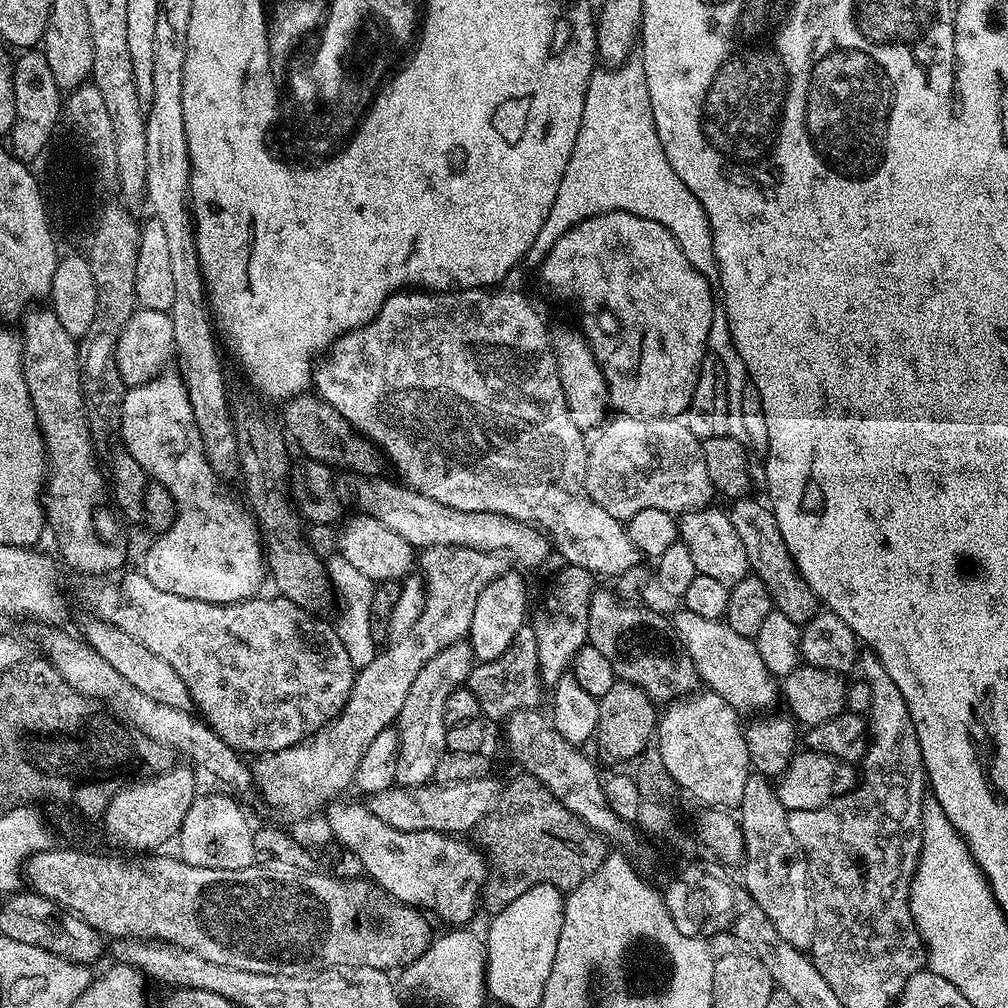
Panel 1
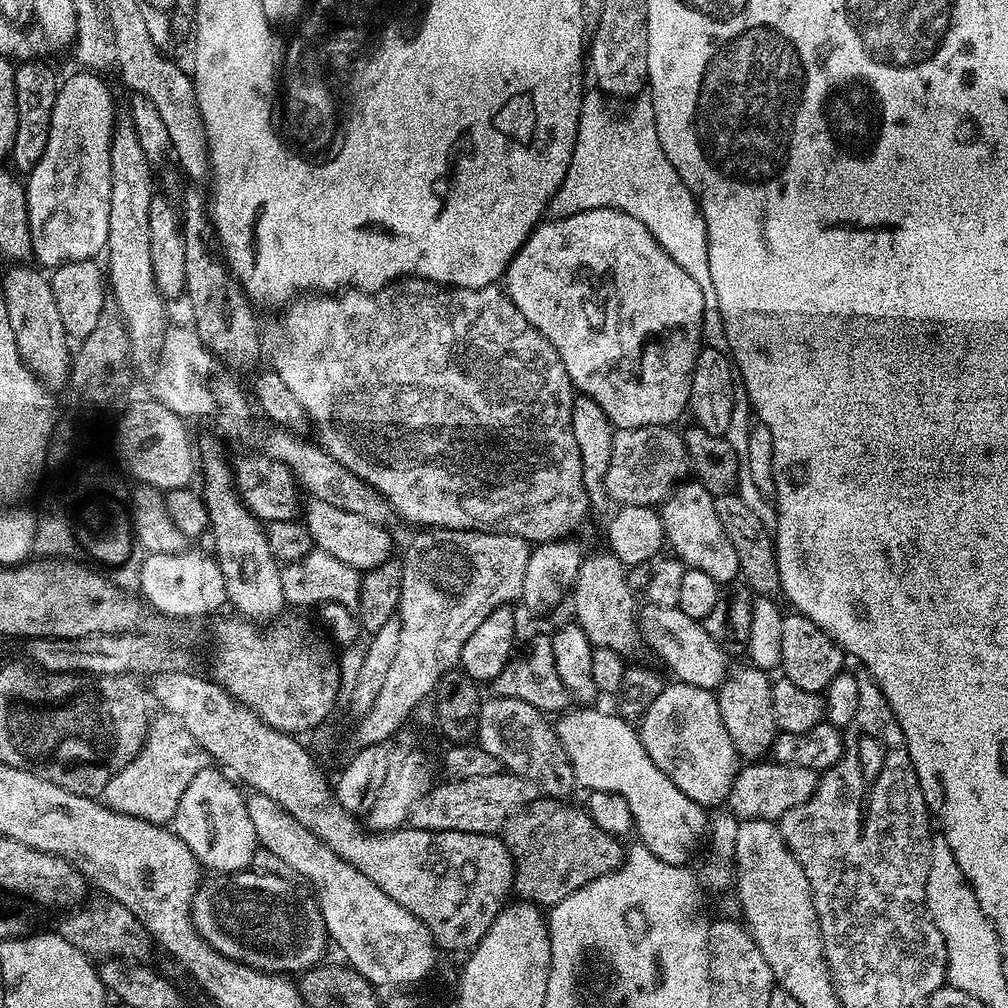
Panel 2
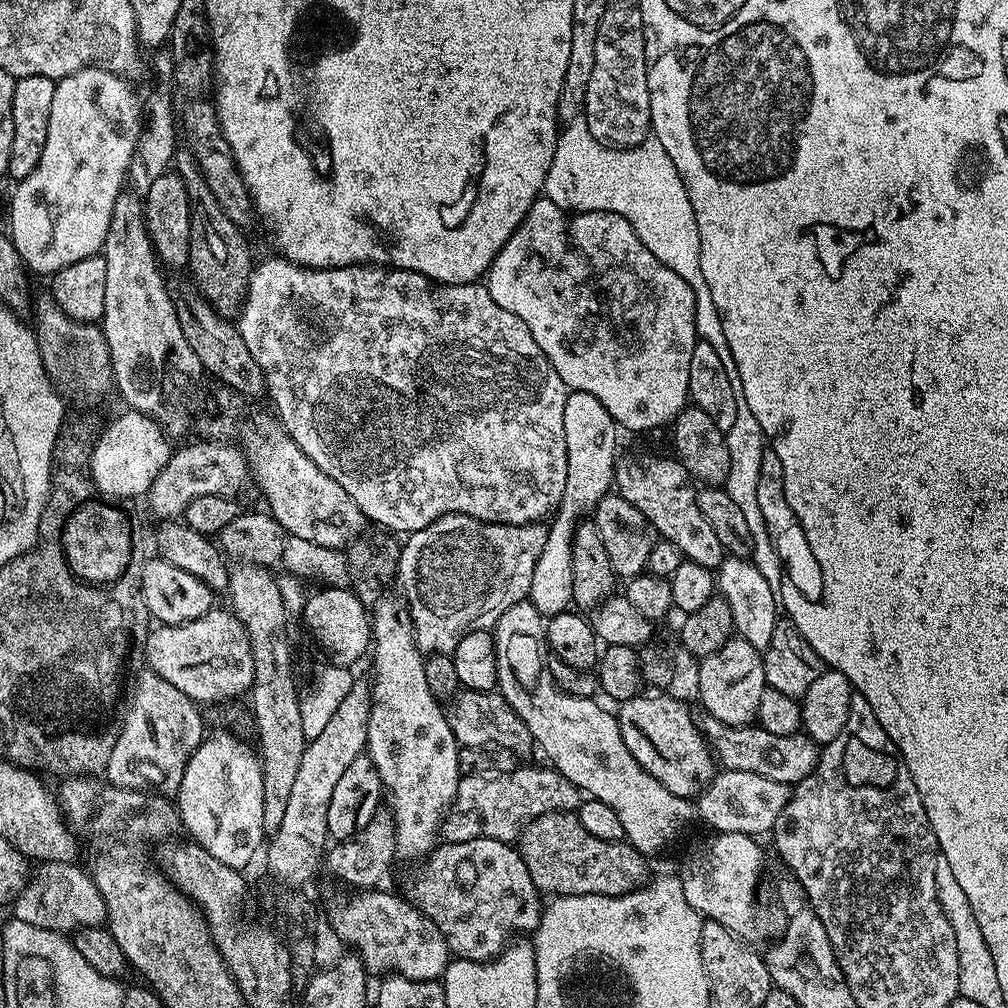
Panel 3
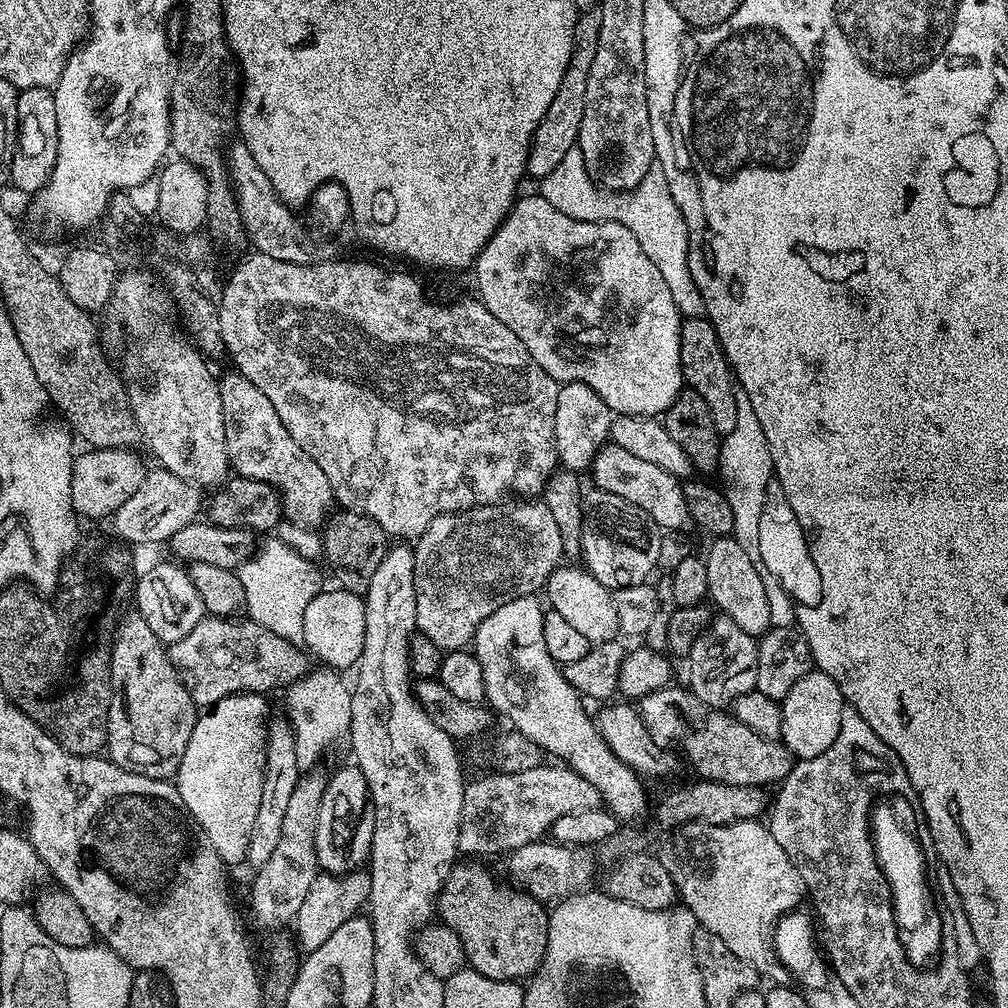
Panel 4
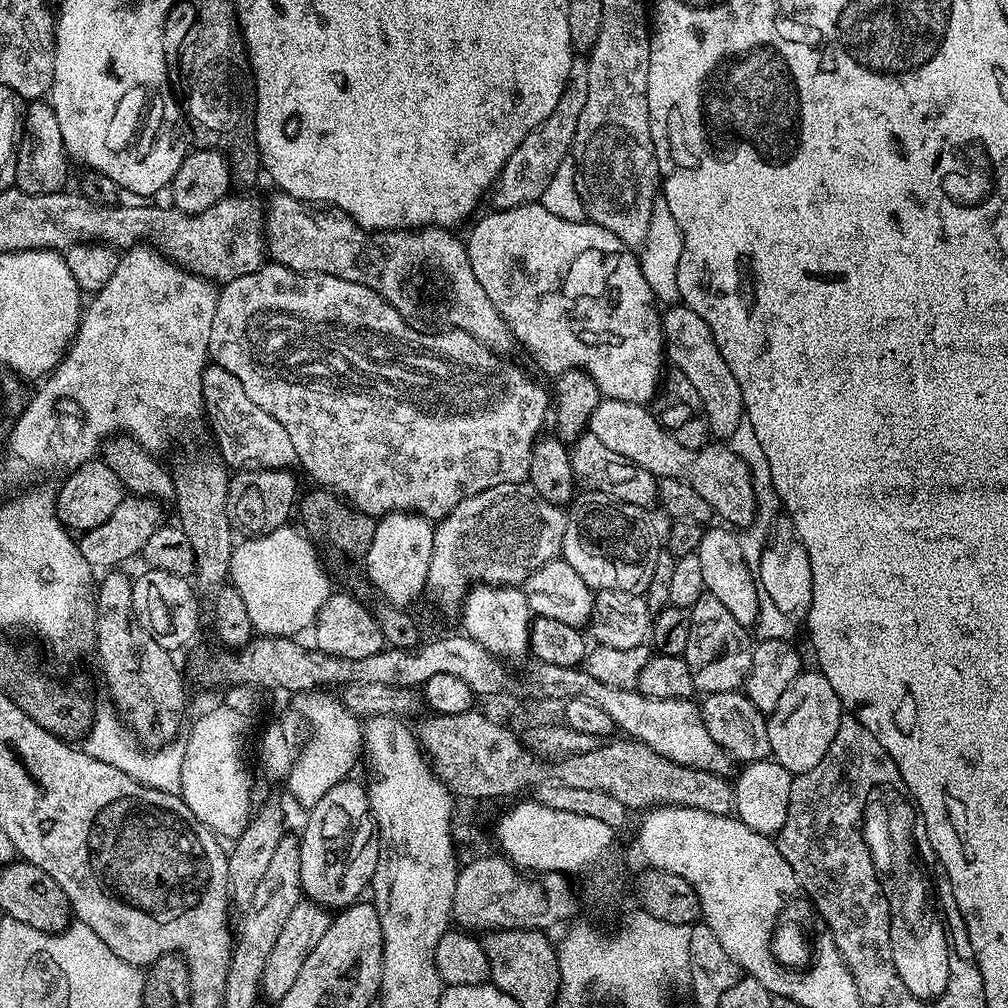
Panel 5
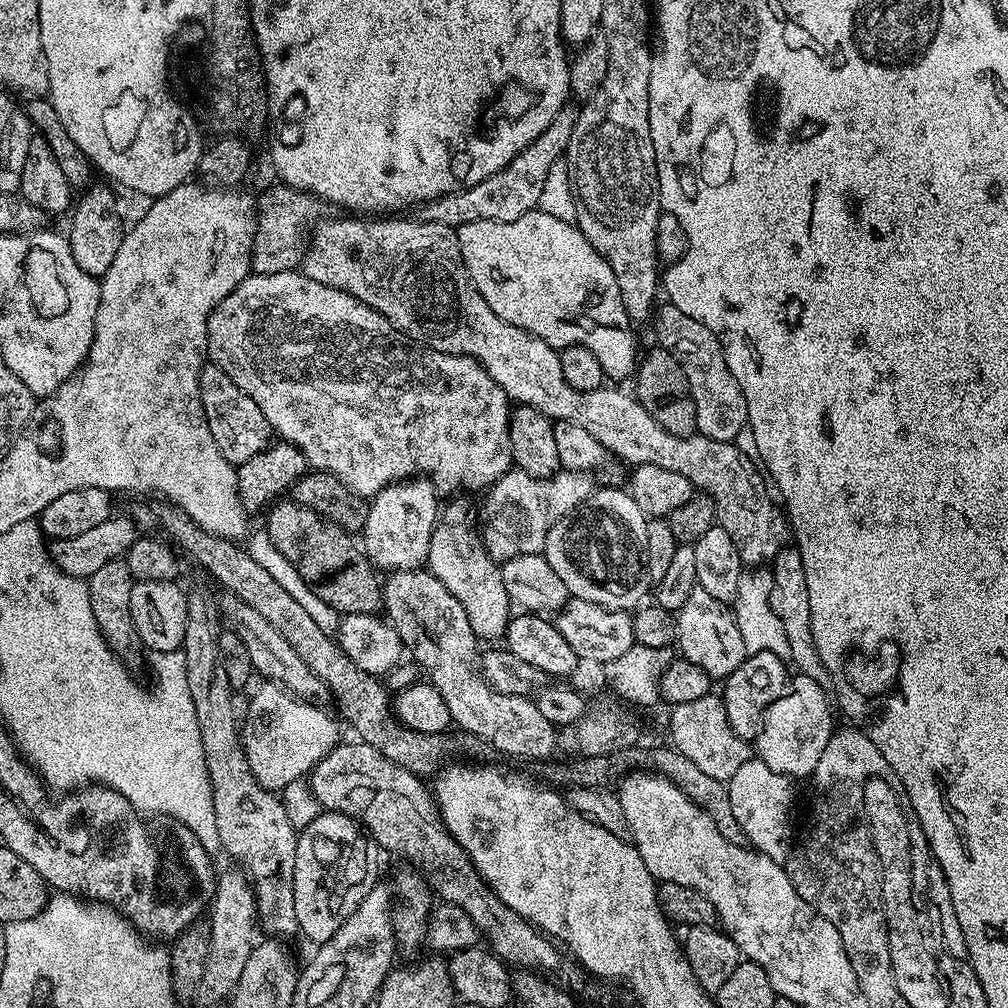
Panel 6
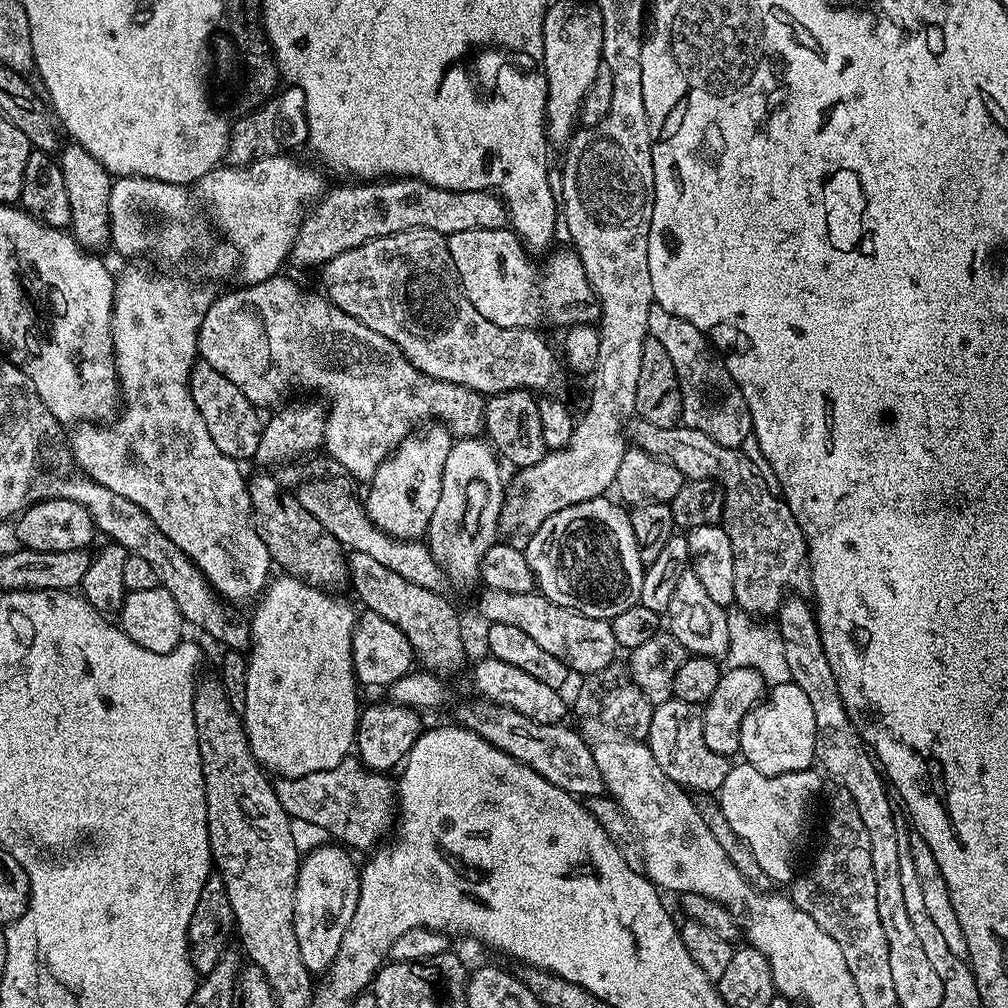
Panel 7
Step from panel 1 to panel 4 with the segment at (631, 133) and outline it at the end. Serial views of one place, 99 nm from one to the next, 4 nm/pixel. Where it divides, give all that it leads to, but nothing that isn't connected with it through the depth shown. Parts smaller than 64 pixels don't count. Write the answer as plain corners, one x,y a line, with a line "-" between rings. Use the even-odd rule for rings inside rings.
575,147
565,154
562,162
558,162
558,166
554,166
554,170
550,170
550,174
542,177
539,184
539,195
547,198
550,206
554,206
554,210
566,214
566,218
574,218
582,222
613,220
619,224
625,224
634,234
634,238
638,238
638,246
642,246
646,258
650,258
650,262
654,262
654,266
658,268
662,278
666,280
666,286
670,288
670,295
674,298
681,317
691,318
705,315
700,291
694,286
694,278
690,278
686,222
682,218
682,210
678,210
678,202
674,202
674,194
670,194
670,186
666,182
663,172
659,170
650,171
645,174
637,188
626,192
614,192
601,186
593,177
589,176
588,167
584,165
580,149

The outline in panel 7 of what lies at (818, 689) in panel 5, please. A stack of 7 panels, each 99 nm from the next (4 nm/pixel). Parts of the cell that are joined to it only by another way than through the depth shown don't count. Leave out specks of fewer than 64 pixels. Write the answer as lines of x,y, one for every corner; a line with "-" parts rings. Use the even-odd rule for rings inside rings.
774,684
740,723
740,751
743,763
767,776
781,776
812,768
816,760
816,727
810,698
794,684

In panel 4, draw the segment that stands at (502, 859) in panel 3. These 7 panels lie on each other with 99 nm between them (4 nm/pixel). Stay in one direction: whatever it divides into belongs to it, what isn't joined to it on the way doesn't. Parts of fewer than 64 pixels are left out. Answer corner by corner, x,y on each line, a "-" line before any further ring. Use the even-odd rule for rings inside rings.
457,863
444,879
444,888
436,897
434,908
442,923
458,934
467,967
486,978
524,982
538,970
546,952
550,912
541,901
535,900
527,892
505,884
496,884
495,878
476,864

